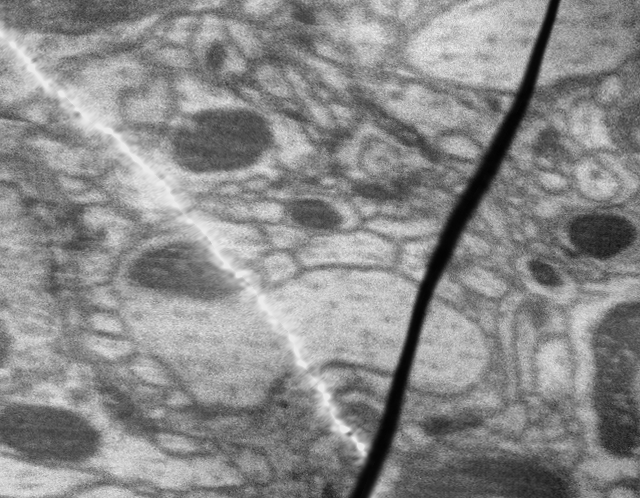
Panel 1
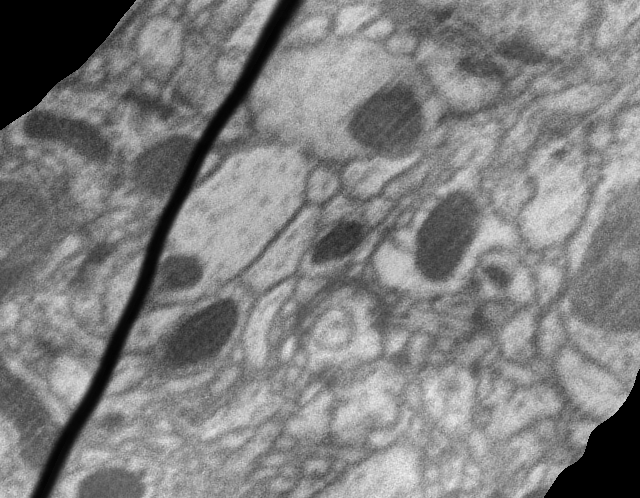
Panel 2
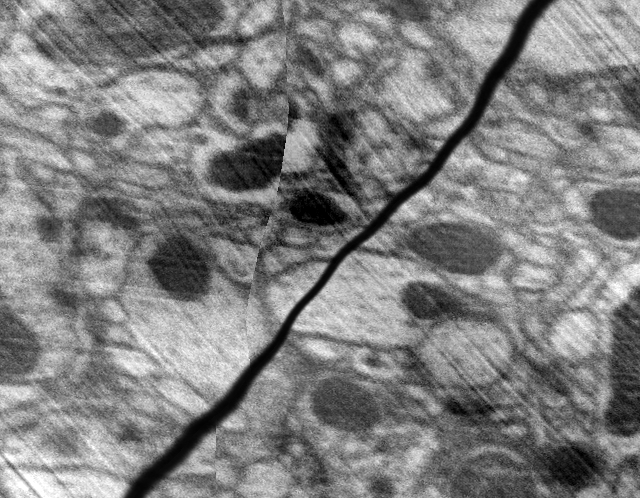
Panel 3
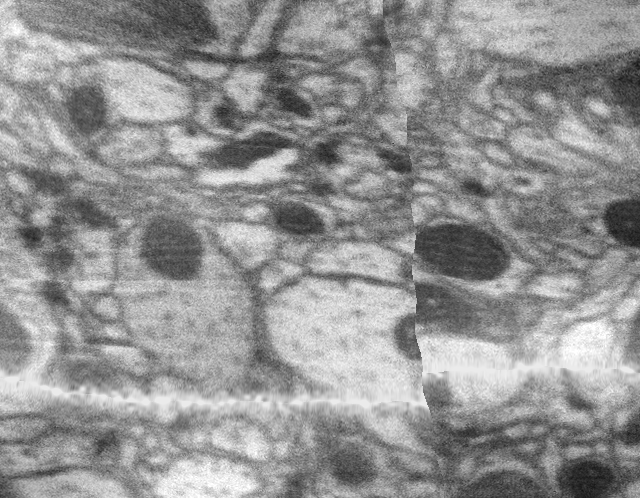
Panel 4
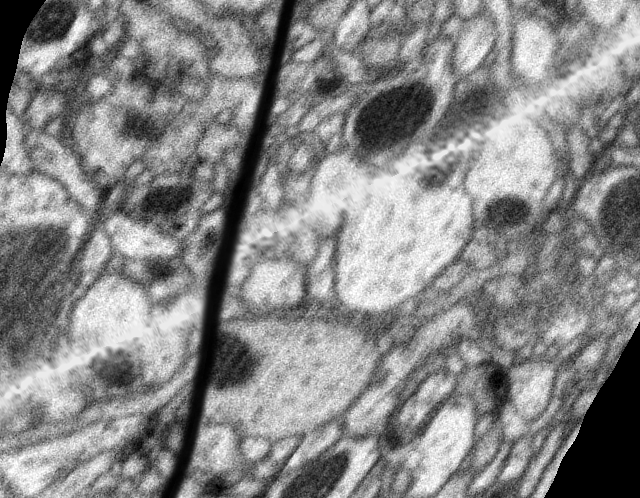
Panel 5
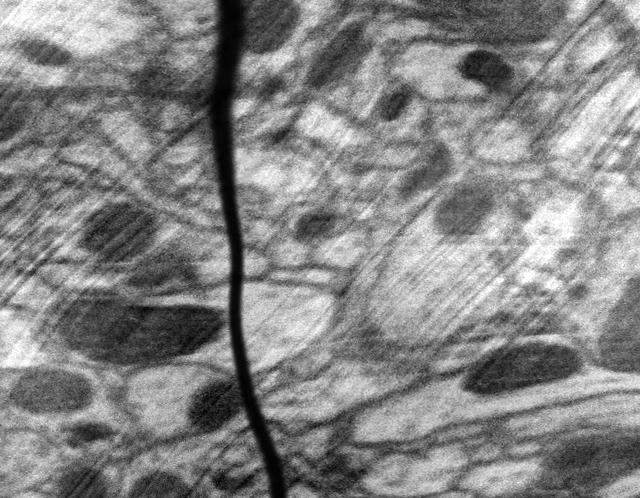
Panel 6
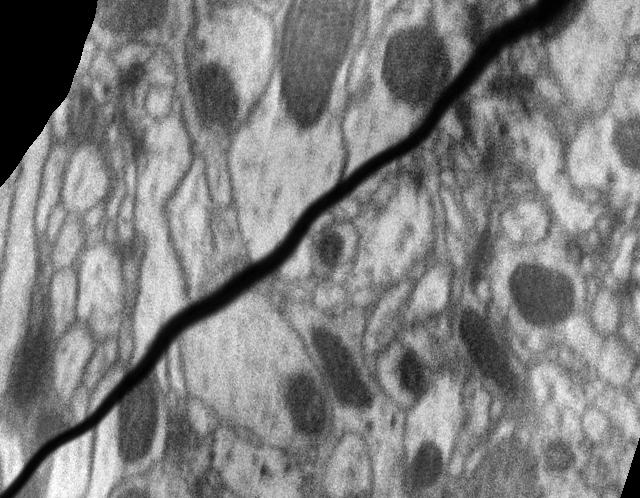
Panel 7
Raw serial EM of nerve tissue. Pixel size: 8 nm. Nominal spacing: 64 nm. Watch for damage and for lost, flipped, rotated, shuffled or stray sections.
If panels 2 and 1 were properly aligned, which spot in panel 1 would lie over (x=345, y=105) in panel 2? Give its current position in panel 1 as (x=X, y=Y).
(x=211, y=303)

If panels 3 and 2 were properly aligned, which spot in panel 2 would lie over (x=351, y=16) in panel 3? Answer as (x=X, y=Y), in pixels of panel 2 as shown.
(x=459, y=397)

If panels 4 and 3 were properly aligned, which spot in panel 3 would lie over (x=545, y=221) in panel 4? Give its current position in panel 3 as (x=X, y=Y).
(x=533, y=210)

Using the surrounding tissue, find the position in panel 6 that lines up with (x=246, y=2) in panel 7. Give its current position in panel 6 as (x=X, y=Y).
(x=123, y=408)

